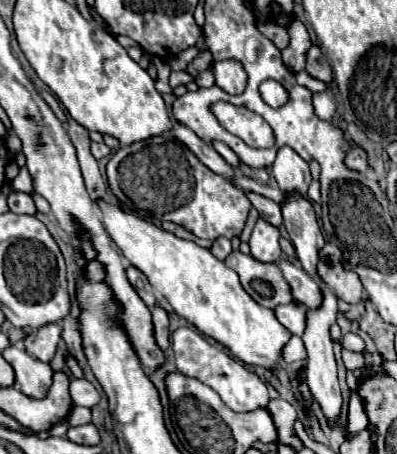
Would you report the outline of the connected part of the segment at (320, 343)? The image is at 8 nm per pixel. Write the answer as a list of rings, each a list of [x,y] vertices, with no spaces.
[[[321,284],[321,292],[323,292],[323,304],[319,310],[309,310],[307,316],[307,330],[303,334],[303,342],[309,354],[309,366],[307,366],[307,388],[313,396],[313,400],[321,406],[323,416],[327,418],[329,426],[335,426],[335,422],[341,416],[341,406],[343,406],[343,398],[341,398],[341,390],[339,390],[339,382],[337,382],[337,366],[335,366],[335,358],[333,358],[333,340],[329,336],[329,328],[331,324],[335,324],[337,318],[337,298],[335,294]]]

